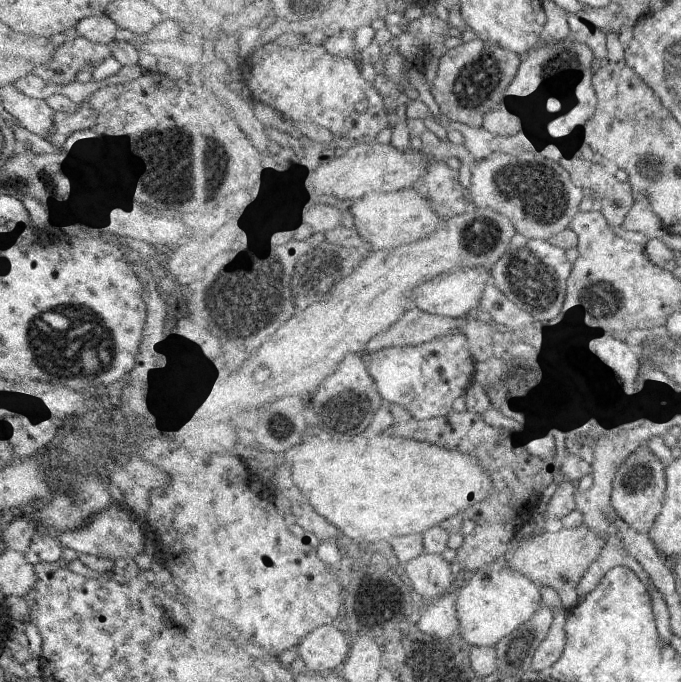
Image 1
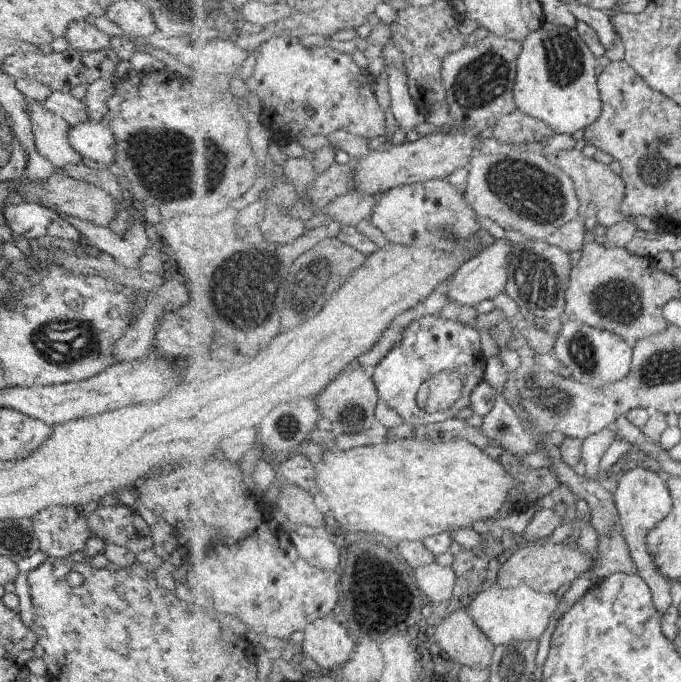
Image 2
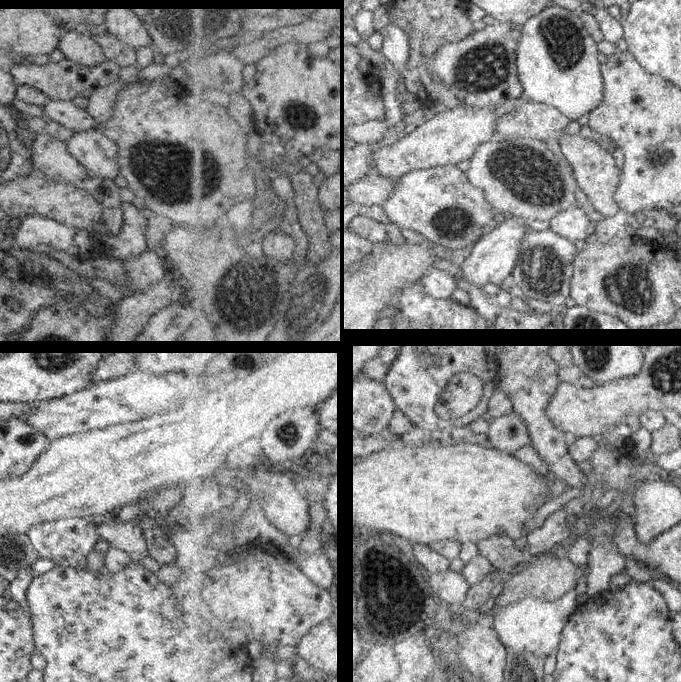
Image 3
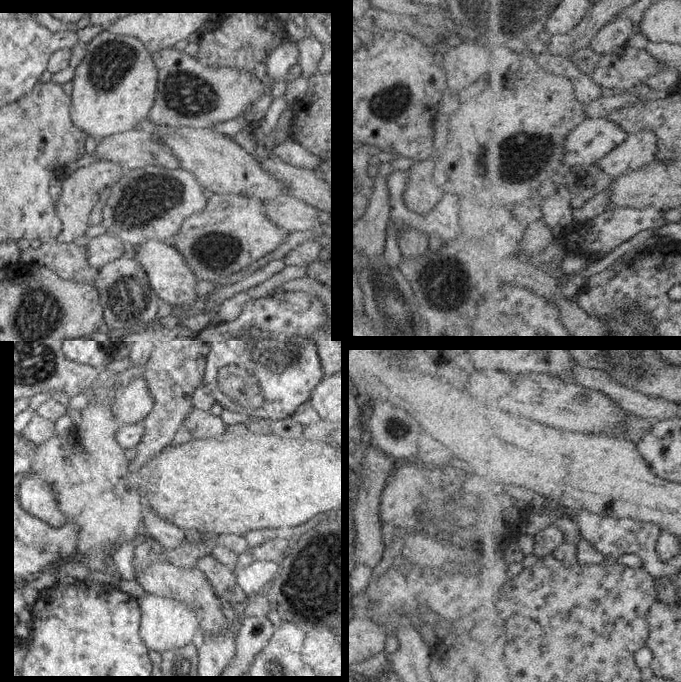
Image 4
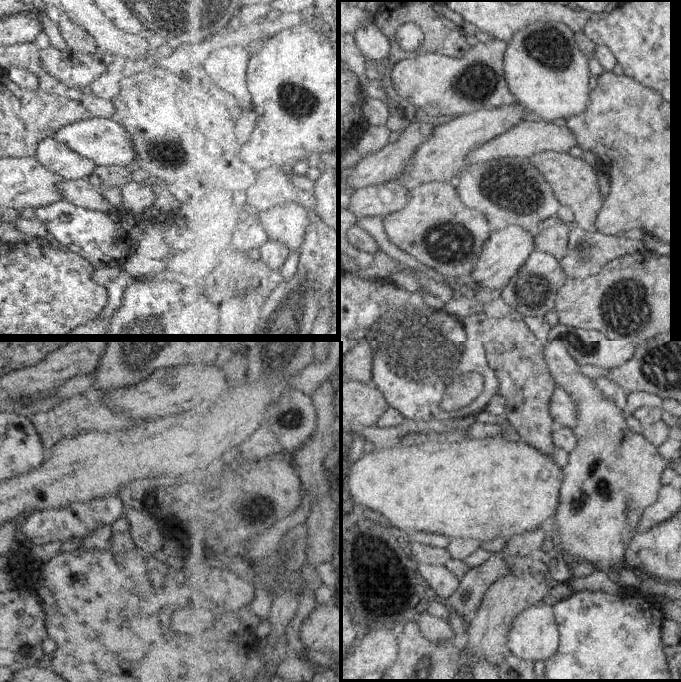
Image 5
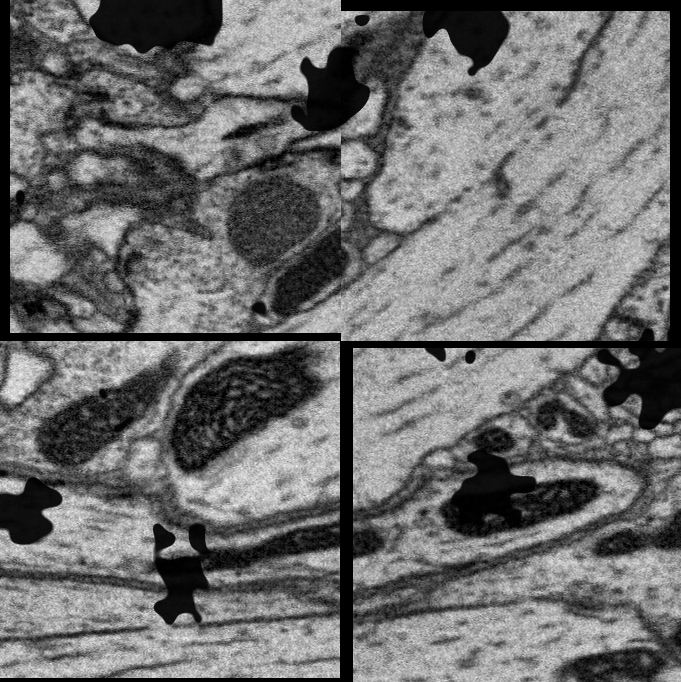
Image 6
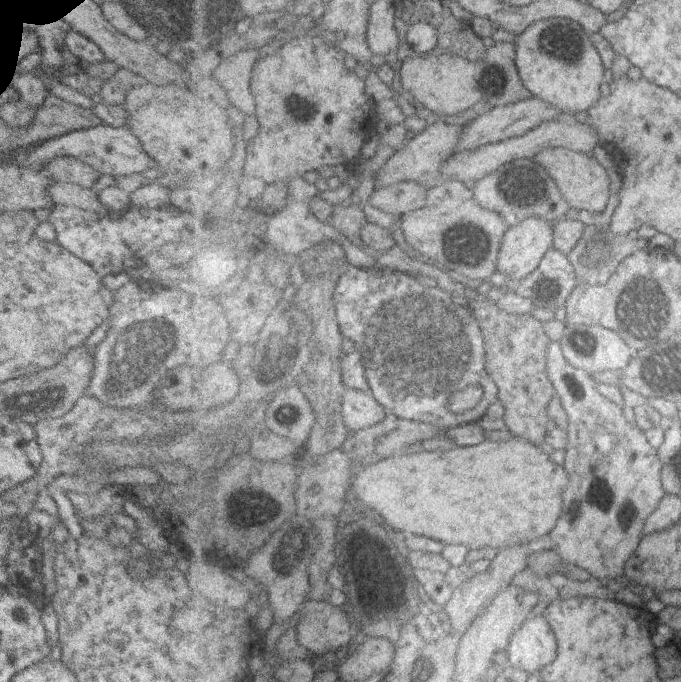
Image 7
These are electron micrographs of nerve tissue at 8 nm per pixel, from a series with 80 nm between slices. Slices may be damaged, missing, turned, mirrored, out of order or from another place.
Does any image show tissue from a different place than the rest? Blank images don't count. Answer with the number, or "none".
6

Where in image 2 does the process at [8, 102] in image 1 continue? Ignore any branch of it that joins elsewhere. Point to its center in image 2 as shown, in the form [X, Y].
[50, 132]

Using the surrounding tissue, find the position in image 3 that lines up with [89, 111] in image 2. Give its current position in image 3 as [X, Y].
[88, 120]

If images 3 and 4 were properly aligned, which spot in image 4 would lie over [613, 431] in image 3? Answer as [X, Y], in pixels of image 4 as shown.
[92, 420]

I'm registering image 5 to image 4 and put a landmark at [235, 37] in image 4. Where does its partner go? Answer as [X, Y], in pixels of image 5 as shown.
[423, 26]

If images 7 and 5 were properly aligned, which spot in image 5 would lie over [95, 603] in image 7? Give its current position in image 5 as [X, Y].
[93, 603]

